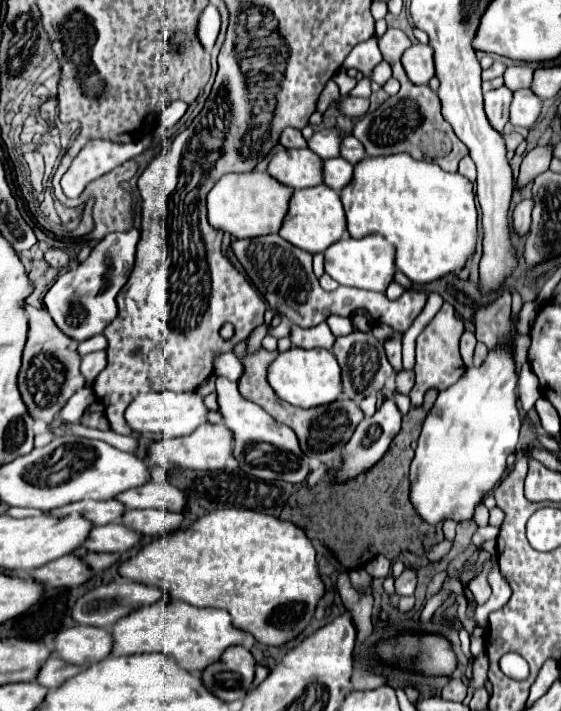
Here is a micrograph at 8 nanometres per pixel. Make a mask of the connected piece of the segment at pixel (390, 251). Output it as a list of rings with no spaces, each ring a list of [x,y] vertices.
[[[370,234],[360,240],[356,238],[342,238],[334,246],[330,246],[326,252],[326,272],[342,286],[354,286],[354,288],[364,288],[364,290],[374,290],[374,292],[386,292],[390,282],[394,282],[396,274],[396,248],[392,242],[388,242],[380,234]]]

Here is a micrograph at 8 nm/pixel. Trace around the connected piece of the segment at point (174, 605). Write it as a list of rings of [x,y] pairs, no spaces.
[[[172,600],[172,602],[156,602],[150,606],[144,606],[130,616],[118,620],[112,628],[114,634],[114,648],[112,654],[148,654],[148,652],[160,652],[168,658],[174,658],[184,670],[202,672],[212,662],[220,660],[220,654],[228,646],[242,646],[248,638],[252,638],[248,632],[242,632],[238,626],[234,626],[232,618],[224,610],[216,608],[196,608],[192,604]]]

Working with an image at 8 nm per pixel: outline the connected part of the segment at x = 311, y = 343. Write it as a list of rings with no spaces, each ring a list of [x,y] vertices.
[[[322,322],[314,328],[292,326],[290,340],[298,348],[326,348],[326,350],[332,350],[332,342],[336,342],[336,336],[328,328],[328,324]]]

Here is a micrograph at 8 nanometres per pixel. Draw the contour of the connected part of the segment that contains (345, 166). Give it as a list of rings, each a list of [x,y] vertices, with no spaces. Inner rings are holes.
[[[344,158],[324,160],[324,184],[340,192],[352,180],[352,170],[354,166],[350,162],[344,162]]]

